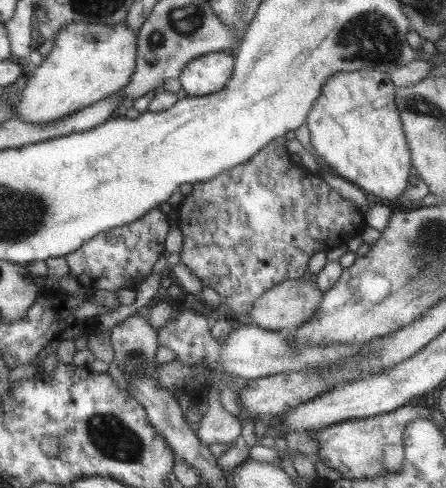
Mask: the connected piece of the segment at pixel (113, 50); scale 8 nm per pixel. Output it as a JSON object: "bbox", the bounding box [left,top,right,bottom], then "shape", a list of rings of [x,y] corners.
{"bbox":[17,22,137,124],"shape":[[[73,22],[57,33],[54,46],[28,79],[17,108],[26,122],[44,124],[92,106],[121,91],[136,72],[137,34],[126,22]]]}

